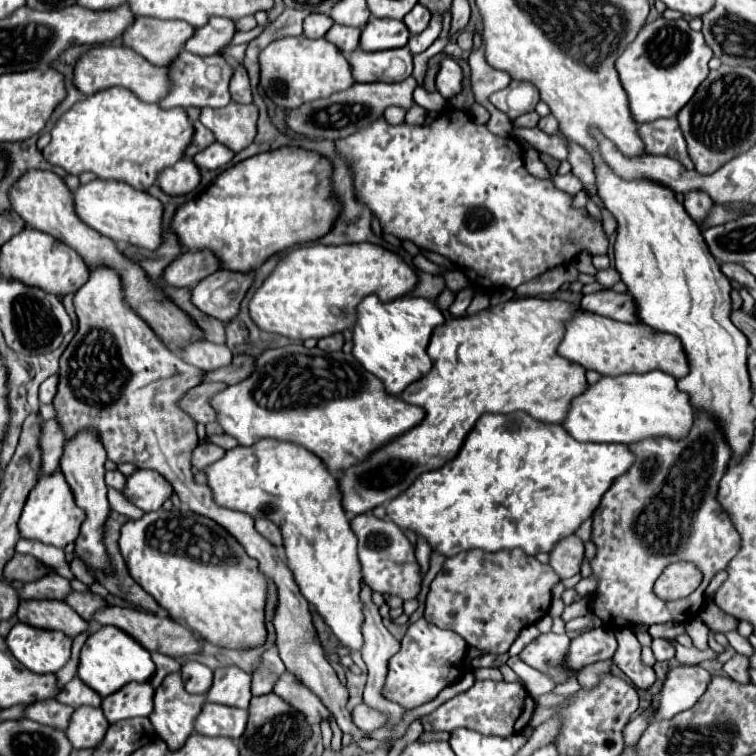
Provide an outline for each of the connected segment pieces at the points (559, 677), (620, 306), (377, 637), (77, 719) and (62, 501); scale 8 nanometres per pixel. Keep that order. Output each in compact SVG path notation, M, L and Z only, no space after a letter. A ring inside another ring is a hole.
M540 634L534 642L530 642L522 652L520 660L538 672L550 676L556 684L562 684L576 676L570 668L564 666L564 658L568 656L570 638L568 634Z
M602 290L596 294L586 294L580 302L580 306L586 312L592 314L600 314L618 322L640 322L638 320L638 310L636 310L636 302L630 294L618 294L612 290Z
M362 582L362 590L360 590L360 600L362 600L362 614L364 614L364 628L362 628L362 634L364 634L364 646L362 646L362 658L366 662L366 668L368 668L368 682L366 682L366 688L364 688L364 702L376 710L386 710L388 714L388 726L390 726L390 720L400 720L404 710L398 708L398 704L392 704L388 700L384 700L384 696L380 696L382 692L382 686L384 686L384 678L386 678L386 668L388 668L388 660L400 650L400 642L384 628L382 624L382 618L378 614L378 606L372 602L372 590Z
M80 706L74 710L66 734L72 740L74 748L92 748L104 738L108 726L110 724L102 714L102 708Z
M60 470L40 476L34 490L28 494L22 516L18 520L18 528L22 538L34 538L44 544L52 544L56 548L64 548L68 542L74 542L80 534L80 526L84 522L84 510L80 510L74 502L72 490Z

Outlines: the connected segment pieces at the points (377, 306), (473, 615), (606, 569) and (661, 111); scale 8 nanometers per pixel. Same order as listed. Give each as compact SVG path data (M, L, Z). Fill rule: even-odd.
M366 296L358 310L358 322L354 326L354 350L356 360L386 386L386 392L398 396L404 388L422 378L430 368L432 360L426 352L430 334L444 322L442 312L426 298L402 296L394 302L380 302L378 296Z
M522 550L460 552L456 556L446 558L442 564L442 570L432 580L424 618L438 628L446 628L446 630L460 634L468 642L468 646L478 648L484 654L504 654L504 652L508 652L512 642L518 638L522 628L536 624L536 620L540 620L548 612L550 600L552 600L552 586L558 580L560 578L552 570L552 566L540 564L534 556L528 556Z
M696 412L694 428L690 430L690 434L688 434L684 440L646 438L646 440L642 440L642 442L636 442L636 444L628 446L628 448L634 452L636 462L632 464L632 468L630 468L626 474L622 474L620 478L614 480L614 484L612 484L612 486L608 488L608 492L602 496L602 502L600 502L600 506L596 508L596 512L594 512L594 516L592 516L592 528L594 528L594 530L592 530L592 542L594 542L596 548L598 548L596 558L594 558L592 564L590 564L590 566L592 566L592 574L598 576L598 590L594 592L594 598L592 598L592 606L594 606L592 610L594 610L594 614L596 614L604 624L608 624L608 626L620 626L620 628L630 626L630 624L638 624L638 622L648 624L648 626L660 624L660 622L688 622L688 620L692 620L692 618L698 616L698 612L700 612L700 608L702 608L702 604L704 604L704 590L706 590L708 582L712 580L712 576L714 576L716 572L724 570L724 568L728 566L728 562L736 556L736 552L740 550L740 534L736 532L732 520L728 518L728 514L722 510L720 502L716 500L720 478L726 474L726 468L728 468L728 462L730 462L730 448L728 448L728 444L726 444L726 440L724 440L724 436L722 436L722 432L720 432L716 420L714 420L710 414L704 414L704 412ZM680 560L692 562L692 564L702 572L702 584L700 584L688 598L684 598L684 600L674 600L674 602L660 600L660 598L654 594L652 586L654 586L656 578L662 574L662 570L664 570L668 564L680 562Z
M660 16L648 22L628 50L616 60L616 70L628 94L634 120L642 124L676 116L706 80L710 58L712 50L706 46L702 32L694 32L684 18L666 20Z

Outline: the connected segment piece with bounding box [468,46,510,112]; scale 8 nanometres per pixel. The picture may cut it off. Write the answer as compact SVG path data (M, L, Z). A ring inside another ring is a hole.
M474 48L468 56L468 64L472 70L472 92L476 96L476 102L482 104L488 112L492 112L492 104L488 102L488 96L496 90L502 90L510 84L510 76L506 72L500 72L492 68L484 58L484 48Z

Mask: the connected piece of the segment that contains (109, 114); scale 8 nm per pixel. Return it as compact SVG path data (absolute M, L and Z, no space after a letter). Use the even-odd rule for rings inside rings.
M114 86L76 102L72 110L60 116L50 134L52 142L42 150L50 164L60 166L74 176L92 172L98 178L122 180L132 188L148 190L156 182L158 172L184 158L194 128L186 110L164 110L158 104L142 102L126 88Z

